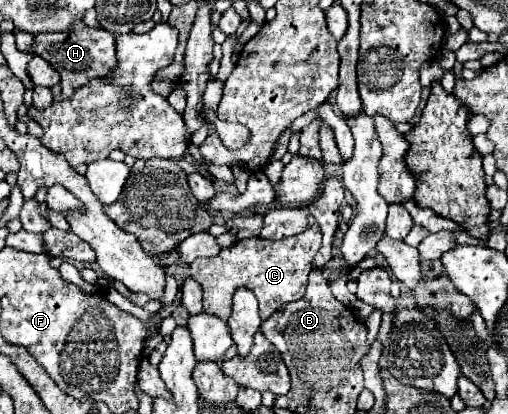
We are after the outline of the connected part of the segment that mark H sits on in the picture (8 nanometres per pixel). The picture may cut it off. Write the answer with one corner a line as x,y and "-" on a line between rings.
79,20
71,32
41,32
35,36
33,54
47,60
61,74
63,98
69,98
79,86
87,84
93,78
107,78
115,66
115,36
107,30
89,28

